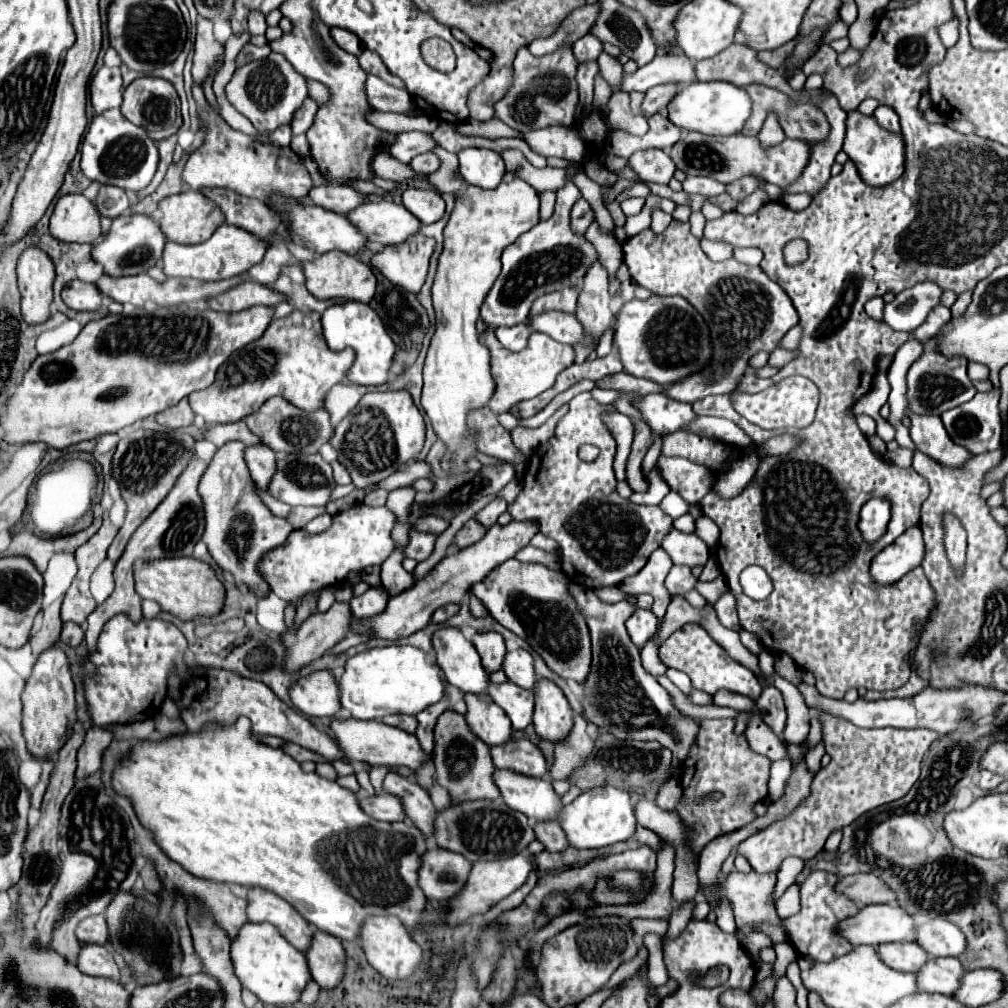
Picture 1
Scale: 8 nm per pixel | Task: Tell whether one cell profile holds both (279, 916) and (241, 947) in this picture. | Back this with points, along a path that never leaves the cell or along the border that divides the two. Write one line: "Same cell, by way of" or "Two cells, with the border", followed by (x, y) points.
Two cells, with the border (249, 921), (273, 924), (280, 931), (280, 934), (288, 942), (292, 943), (296, 950), (305, 953)

